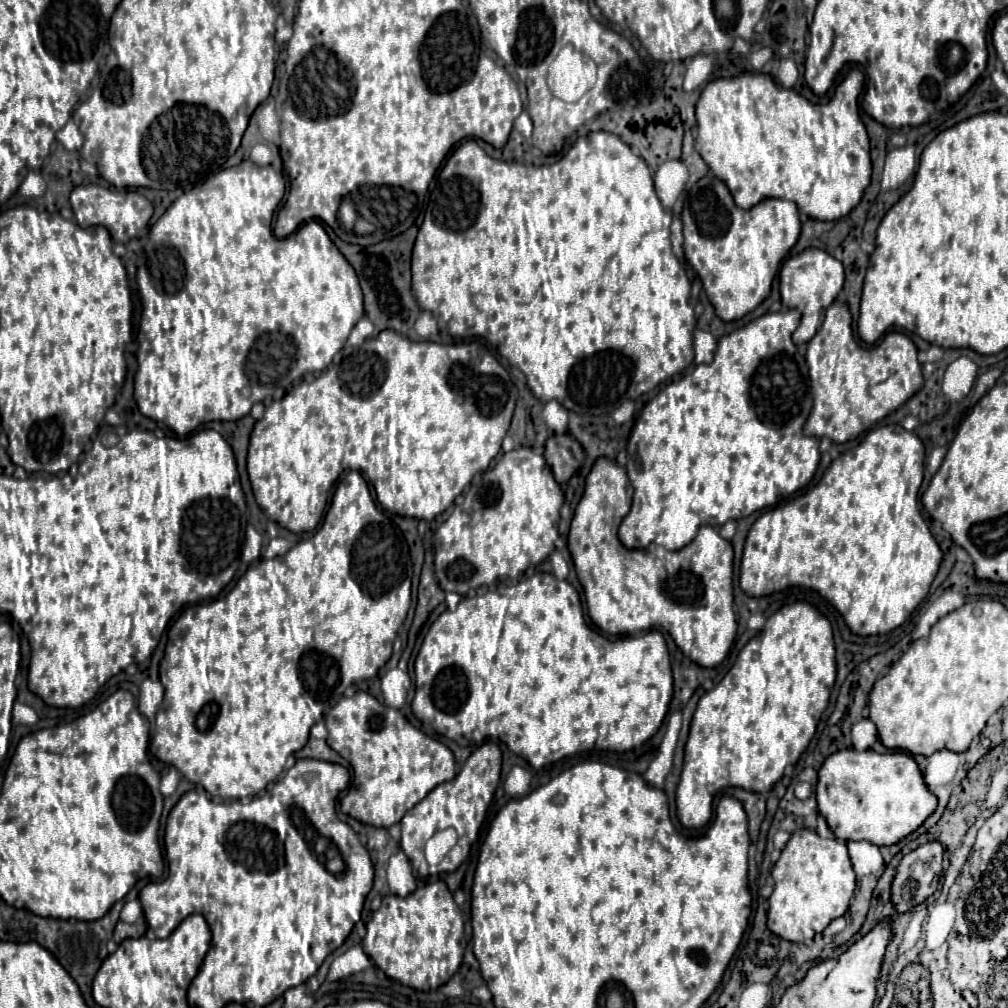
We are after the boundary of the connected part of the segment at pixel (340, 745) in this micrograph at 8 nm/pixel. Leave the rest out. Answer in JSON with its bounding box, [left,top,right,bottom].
[325,691,455,827]

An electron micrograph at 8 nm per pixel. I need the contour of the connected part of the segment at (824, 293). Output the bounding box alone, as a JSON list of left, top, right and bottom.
[779,247,845,345]

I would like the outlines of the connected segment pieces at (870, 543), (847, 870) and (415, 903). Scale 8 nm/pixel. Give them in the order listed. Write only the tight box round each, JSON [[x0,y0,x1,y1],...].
[[741,425,943,635],[767,829,855,941],[363,879,465,989]]

